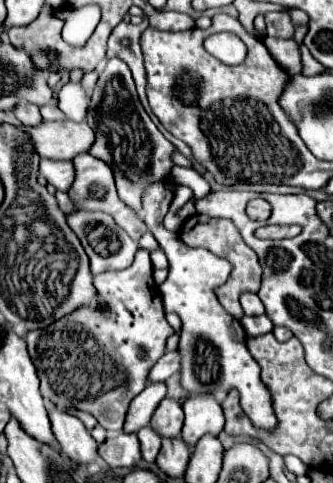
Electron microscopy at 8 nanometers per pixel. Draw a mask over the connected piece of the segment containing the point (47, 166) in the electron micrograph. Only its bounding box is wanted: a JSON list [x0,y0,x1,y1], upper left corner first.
[39,158,75,192]

